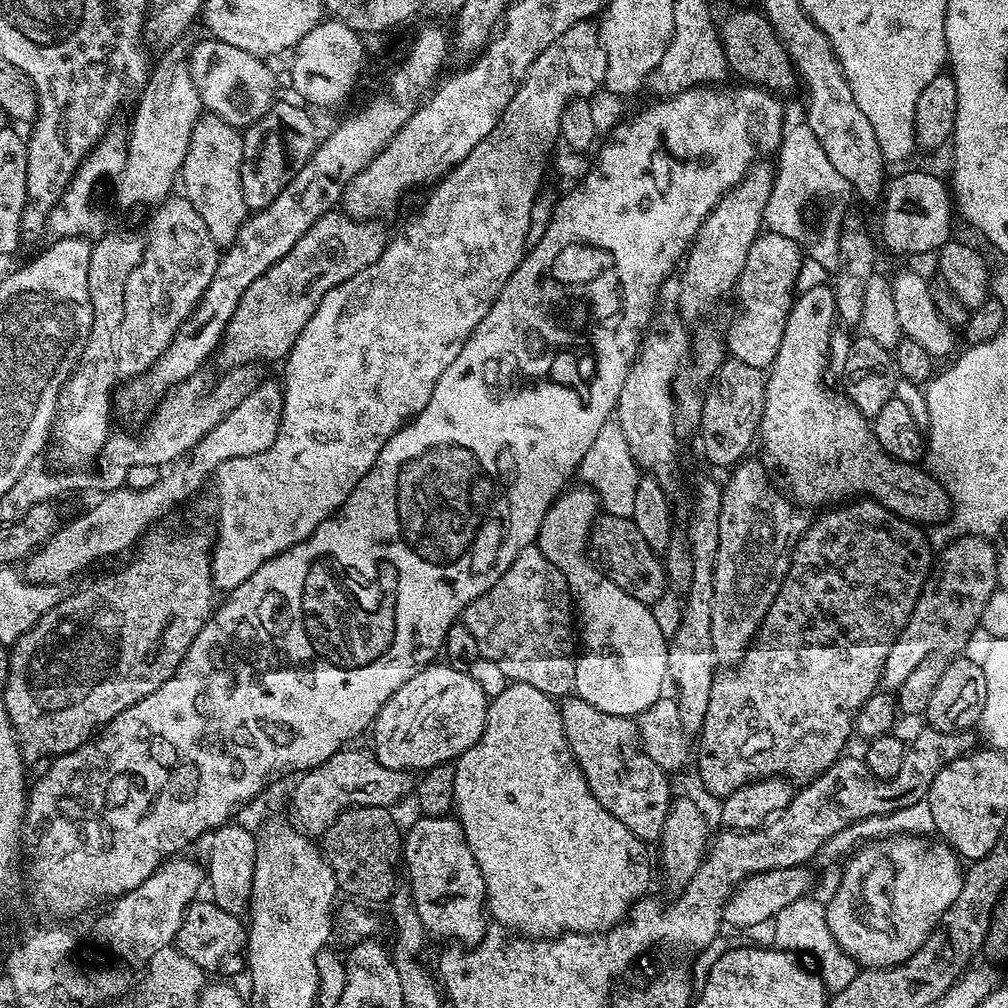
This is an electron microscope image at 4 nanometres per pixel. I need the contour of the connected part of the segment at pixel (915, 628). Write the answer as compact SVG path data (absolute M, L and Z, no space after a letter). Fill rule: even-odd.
M959 536L949 540L939 549L932 571L920 591L910 622L898 634L886 666L880 675L881 685L888 690L898 690L910 678L910 673L920 662L931 656L945 658L963 653L972 631L980 628L980 619L988 606L990 594L998 590L996 578L997 545L982 536Z

